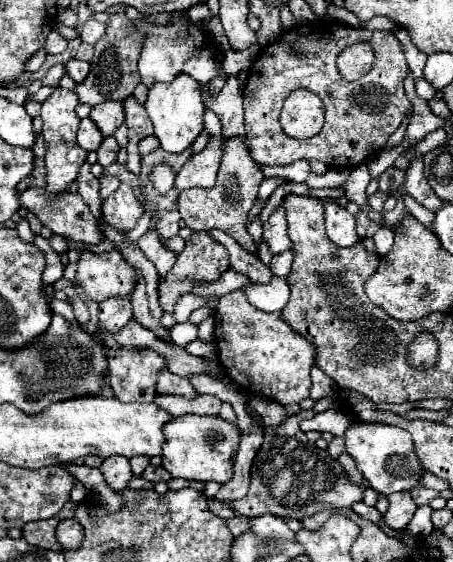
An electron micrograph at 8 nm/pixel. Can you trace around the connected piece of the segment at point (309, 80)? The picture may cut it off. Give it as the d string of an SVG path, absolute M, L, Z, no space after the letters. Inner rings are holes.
M334 20L300 24L286 30L274 44L266 46L252 66L254 68L248 70L248 84L244 86L246 146L250 156L264 166L286 166L296 160L320 160L328 168L350 170L382 150L390 134L400 126L404 114L412 110L402 86L408 74L408 64L400 42L388 30L356 30ZM358 42L368 42L374 48L374 68L370 68L362 80L348 82L338 76L336 58L342 48ZM298 88L316 92L324 98L326 106L324 128L308 140L286 136L278 124L282 102Z

